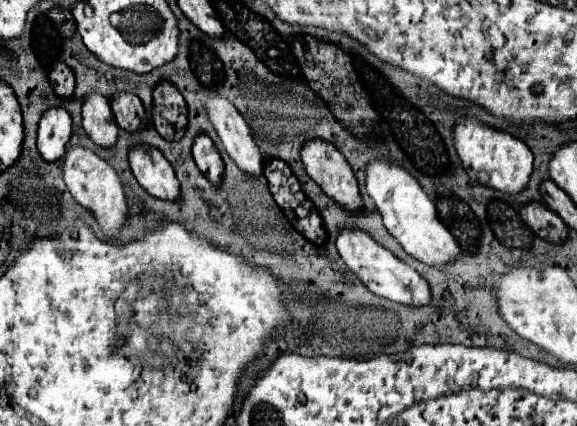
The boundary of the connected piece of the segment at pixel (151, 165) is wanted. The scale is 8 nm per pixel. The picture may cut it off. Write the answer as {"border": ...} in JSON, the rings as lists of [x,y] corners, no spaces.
{"border":[[[138,146],[132,148],[130,154],[130,168],[138,180],[138,184],[154,198],[178,202],[180,200],[180,184],[176,182],[172,166],[156,148]]]}

